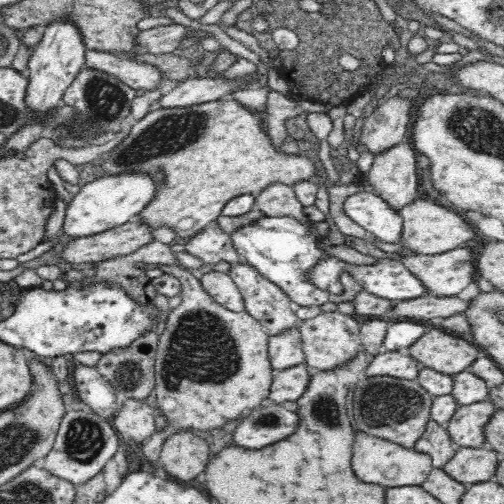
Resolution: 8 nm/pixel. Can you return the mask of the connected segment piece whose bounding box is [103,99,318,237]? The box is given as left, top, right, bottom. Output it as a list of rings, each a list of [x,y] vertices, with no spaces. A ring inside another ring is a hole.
[[[218,99],[190,106],[174,108],[161,107],[150,111],[132,128],[130,135],[111,152],[103,169],[118,174],[126,171],[146,171],[154,173],[161,166],[167,174],[167,183],[158,186],[154,200],[138,214],[152,230],[166,224],[182,237],[194,236],[205,226],[216,222],[222,210],[232,198],[251,194],[257,197],[270,184],[280,182],[286,186],[296,186],[300,182],[312,181],[317,175],[316,164],[306,155],[278,150],[272,143],[267,130],[268,112],[254,111],[238,100]]]

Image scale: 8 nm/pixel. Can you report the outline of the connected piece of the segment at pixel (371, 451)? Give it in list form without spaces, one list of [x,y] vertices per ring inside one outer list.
[[[356,432],[352,450],[352,468],[362,482],[376,482],[386,488],[392,488],[422,485],[432,471],[433,465],[429,454],[365,432]]]

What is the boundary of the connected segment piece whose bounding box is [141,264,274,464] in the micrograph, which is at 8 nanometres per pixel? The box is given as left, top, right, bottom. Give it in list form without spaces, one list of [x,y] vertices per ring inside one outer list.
[[[156,264],[156,269],[163,271],[164,273],[172,274],[180,279],[182,302],[176,308],[170,310],[169,315],[167,316],[166,326],[164,326],[164,332],[160,336],[155,354],[154,392],[156,393],[157,406],[162,410],[164,416],[164,427],[157,430],[147,441],[142,443],[141,447],[146,458],[155,464],[158,463],[162,445],[166,440],[168,440],[168,438],[170,438],[170,436],[172,436],[172,434],[180,433],[181,431],[214,430],[215,428],[222,428],[222,426],[226,426],[226,422],[238,418],[244,410],[254,410],[256,406],[260,406],[262,400],[266,400],[266,398],[269,397],[274,371],[272,363],[270,362],[270,355],[268,355],[269,334],[263,329],[262,323],[258,322],[254,317],[252,317],[252,315],[248,314],[248,311],[246,310],[242,312],[234,312],[216,302],[214,298],[206,292],[200,279],[196,279],[187,269],[166,264]]]

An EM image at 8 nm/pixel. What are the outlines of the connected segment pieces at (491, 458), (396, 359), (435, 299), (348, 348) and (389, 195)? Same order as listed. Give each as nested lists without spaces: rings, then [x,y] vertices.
[[[488,445],[482,447],[461,446],[456,454],[443,467],[452,478],[470,486],[494,480],[498,471],[499,453]]]
[[[382,351],[367,366],[370,376],[391,376],[406,380],[418,378],[420,364],[412,355],[400,351]]]
[[[426,294],[420,298],[410,299],[407,301],[398,301],[394,306],[396,316],[406,316],[412,320],[425,318],[429,321],[432,318],[448,318],[454,314],[466,313],[470,308],[472,299],[462,300],[458,295],[438,296]]]
[[[322,311],[316,318],[300,322],[299,327],[305,362],[312,371],[328,372],[328,370],[336,370],[336,368],[348,364],[350,360],[354,360],[360,352],[364,351],[361,343],[361,325],[356,323],[351,315],[340,311]]]
[[[401,140],[394,143],[389,149],[377,152],[374,155],[370,168],[366,172],[366,180],[374,186],[375,193],[390,203],[390,208],[400,212],[401,208],[412,202],[418,196],[418,158],[416,149],[410,140]]]

